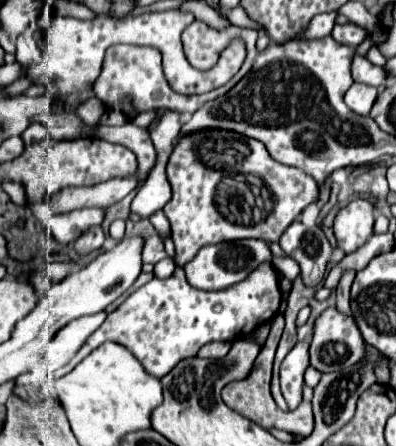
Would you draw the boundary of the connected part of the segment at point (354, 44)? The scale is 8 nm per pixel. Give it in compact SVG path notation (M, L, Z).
M348 22L344 26L334 26L334 30L332 30L332 38L352 50L356 50L368 36L370 36L370 32L366 28L360 28L358 24L352 24L352 22Z

